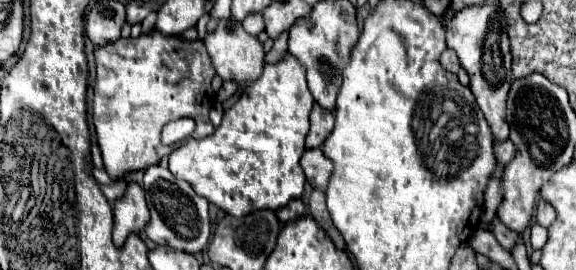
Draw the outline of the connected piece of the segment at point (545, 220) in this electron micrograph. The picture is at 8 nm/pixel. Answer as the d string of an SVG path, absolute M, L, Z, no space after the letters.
M540 200L540 202L538 202L538 206L536 206L536 222L538 222L540 226L548 228L548 226L554 222L554 216L556 216L554 208L552 208L548 202Z

